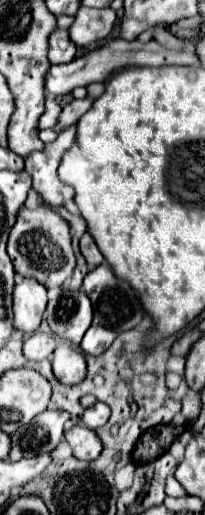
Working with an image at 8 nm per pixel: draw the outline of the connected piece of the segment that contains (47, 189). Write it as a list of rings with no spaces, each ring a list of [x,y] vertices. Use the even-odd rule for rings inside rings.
[[[69,127],[53,143],[47,143],[43,151],[33,151],[25,157],[25,169],[33,177],[33,189],[43,197],[47,205],[65,205],[75,195],[73,189],[65,185],[57,175],[61,155],[71,147],[73,141],[75,127]]]

